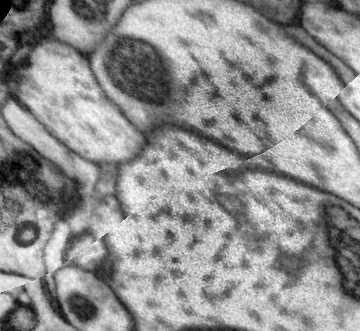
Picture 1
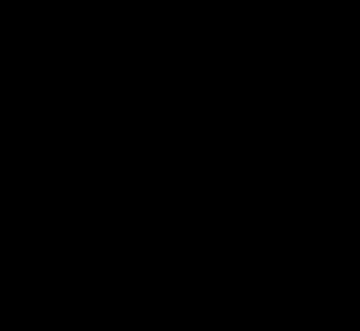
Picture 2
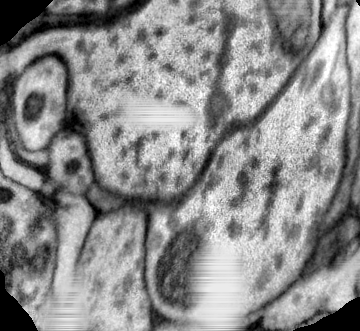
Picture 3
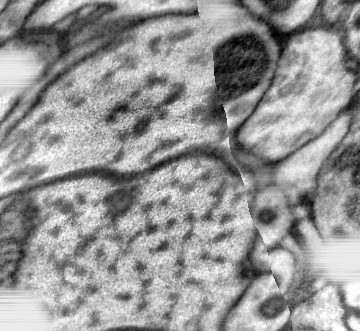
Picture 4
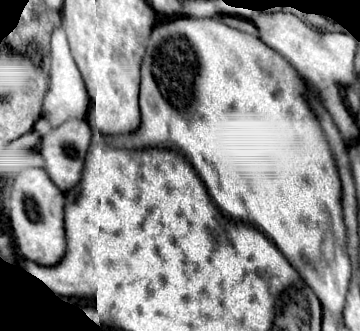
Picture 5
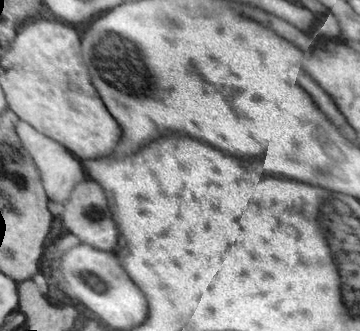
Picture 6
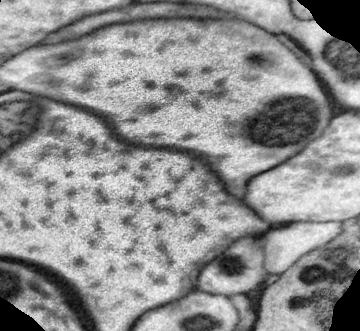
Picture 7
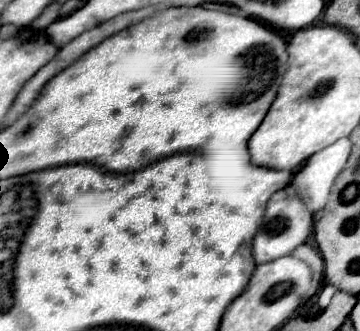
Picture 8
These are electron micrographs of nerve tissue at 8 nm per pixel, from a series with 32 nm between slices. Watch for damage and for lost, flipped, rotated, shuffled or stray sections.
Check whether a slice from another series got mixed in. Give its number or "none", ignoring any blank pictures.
none

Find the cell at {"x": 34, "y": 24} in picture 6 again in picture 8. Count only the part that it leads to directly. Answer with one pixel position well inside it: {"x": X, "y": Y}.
{"x": 323, "y": 97}

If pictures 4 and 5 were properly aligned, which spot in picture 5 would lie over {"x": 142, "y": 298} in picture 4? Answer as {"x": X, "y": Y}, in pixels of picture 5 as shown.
{"x": 145, "y": 304}

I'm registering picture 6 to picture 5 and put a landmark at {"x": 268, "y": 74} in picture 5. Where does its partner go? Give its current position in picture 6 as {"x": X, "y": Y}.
{"x": 202, "y": 16}

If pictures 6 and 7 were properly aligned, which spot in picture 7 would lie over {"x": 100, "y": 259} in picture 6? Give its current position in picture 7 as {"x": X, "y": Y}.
{"x": 202, "y": 300}

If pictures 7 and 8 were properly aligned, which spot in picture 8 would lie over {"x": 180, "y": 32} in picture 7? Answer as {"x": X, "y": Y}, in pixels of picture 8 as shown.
{"x": 113, "y": 50}

